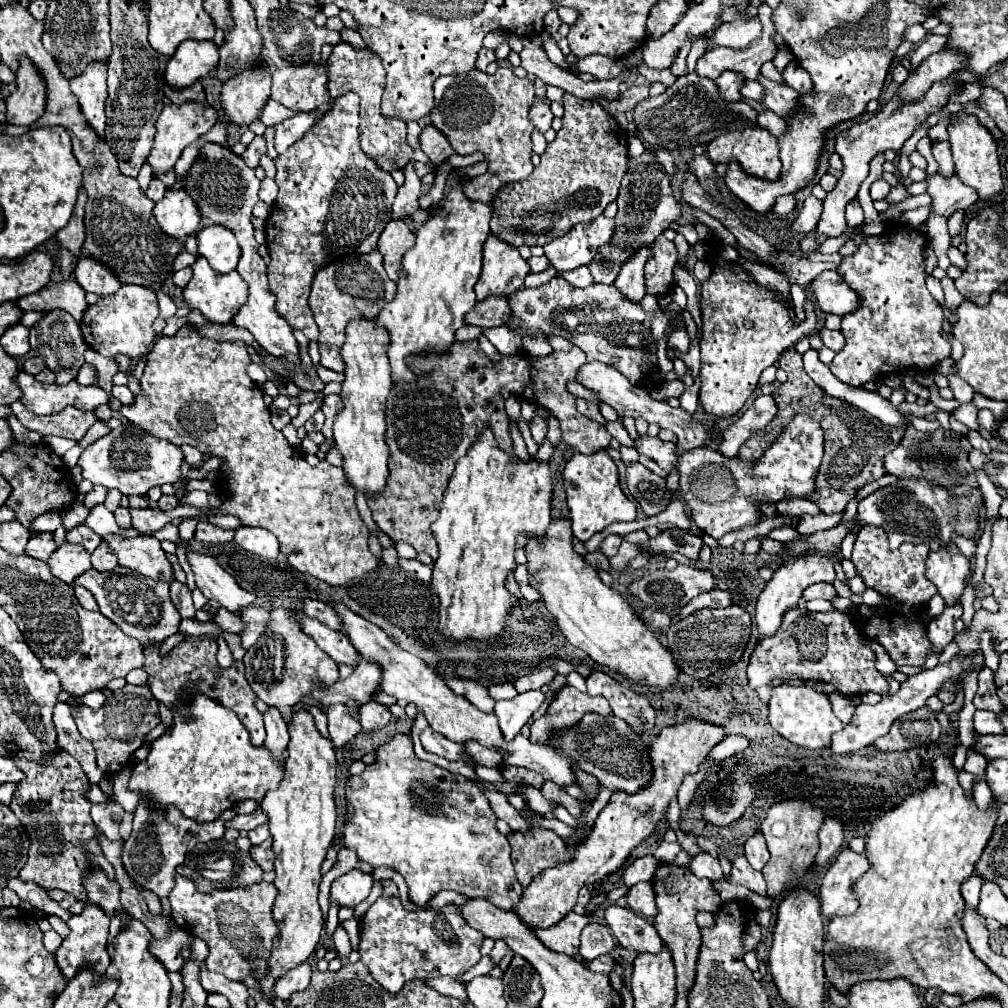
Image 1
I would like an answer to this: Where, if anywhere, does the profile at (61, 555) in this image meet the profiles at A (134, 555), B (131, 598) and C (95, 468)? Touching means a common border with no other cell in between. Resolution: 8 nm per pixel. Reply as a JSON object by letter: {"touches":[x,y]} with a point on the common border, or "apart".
{"A":"apart","B":{"touches":[80,574]},"C":"apart"}

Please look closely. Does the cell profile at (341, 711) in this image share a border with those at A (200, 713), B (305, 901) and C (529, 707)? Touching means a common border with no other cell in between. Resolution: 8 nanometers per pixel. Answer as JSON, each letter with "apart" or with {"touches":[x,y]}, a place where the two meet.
{"A":"apart","B":{"touches":[333,743]},"C":"apart"}

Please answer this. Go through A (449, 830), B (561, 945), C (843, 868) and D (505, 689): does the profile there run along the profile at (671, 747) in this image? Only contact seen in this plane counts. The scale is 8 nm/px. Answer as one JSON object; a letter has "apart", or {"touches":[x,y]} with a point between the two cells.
{"A":{"touches":[519,900]},"B":{"touches":[555,922]},"C":"apart","D":"apart"}

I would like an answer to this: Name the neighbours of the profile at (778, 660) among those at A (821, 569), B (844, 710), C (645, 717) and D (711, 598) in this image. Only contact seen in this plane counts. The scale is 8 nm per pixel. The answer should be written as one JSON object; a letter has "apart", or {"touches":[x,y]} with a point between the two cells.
{"A":{"touches":[781,623]},"B":{"touches":[843,693]},"C":"apart","D":"apart"}

